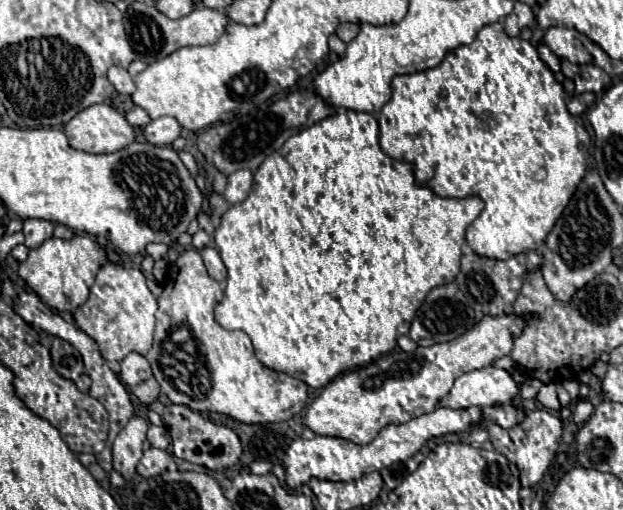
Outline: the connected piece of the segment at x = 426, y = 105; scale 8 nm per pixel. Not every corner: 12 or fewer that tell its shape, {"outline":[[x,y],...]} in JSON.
{"outline":[[483,26],[395,76],[379,144],[467,242],[545,244],[591,138],[537,48]]}

